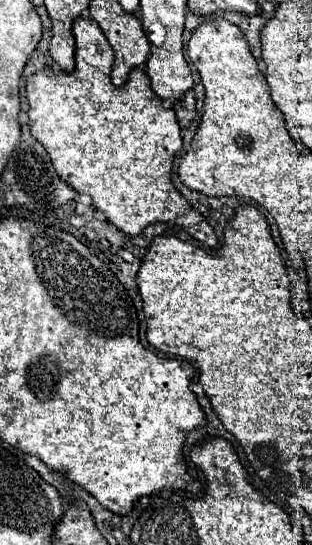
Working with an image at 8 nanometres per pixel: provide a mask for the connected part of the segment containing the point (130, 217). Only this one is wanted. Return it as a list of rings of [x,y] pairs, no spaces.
[[[78,18],[74,22],[74,38],[76,38],[76,68],[72,74],[40,70],[26,82],[26,96],[30,102],[28,110],[30,130],[32,136],[50,154],[54,170],[76,192],[88,194],[92,198],[92,206],[104,212],[108,222],[128,236],[138,236],[148,224],[176,220],[176,226],[186,230],[192,238],[200,236],[198,238],[200,242],[214,248],[218,244],[214,230],[210,228],[208,222],[204,222],[202,214],[196,212],[184,200],[184,196],[174,188],[170,180],[174,156],[182,148],[180,126],[174,110],[162,108],[162,100],[150,88],[150,78],[137,68],[130,72],[124,86],[120,88],[112,86],[110,70],[114,52],[104,32],[92,18]]]

